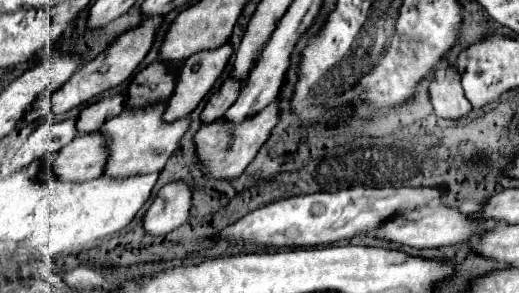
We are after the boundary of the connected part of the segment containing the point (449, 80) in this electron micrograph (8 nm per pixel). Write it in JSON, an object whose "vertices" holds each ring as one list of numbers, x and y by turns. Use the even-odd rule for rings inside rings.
{"vertices":[[456,67,436,69,428,85,428,93,430,93,430,103,434,107,434,113,438,117,458,119,470,113,472,109,460,85,460,71]]}

